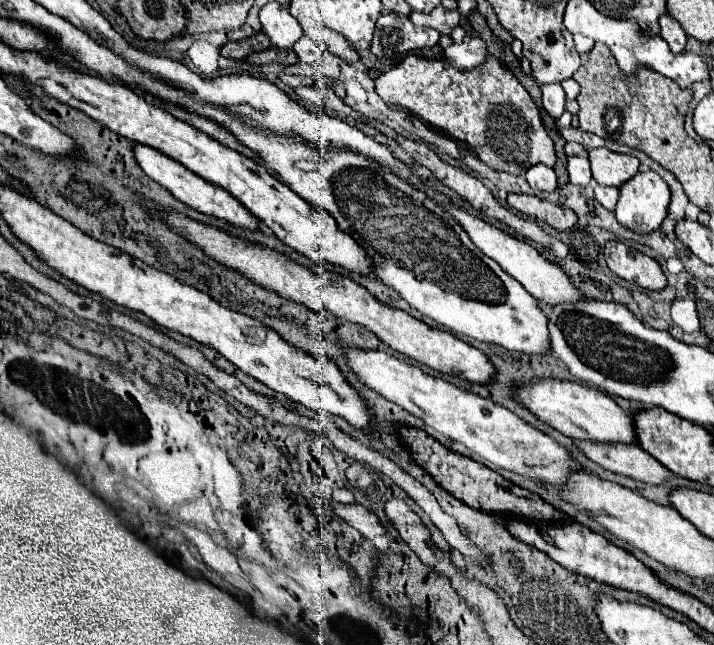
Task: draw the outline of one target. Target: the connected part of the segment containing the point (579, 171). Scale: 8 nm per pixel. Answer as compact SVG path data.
M571 156L567 162L567 172L569 172L569 182L587 186L591 182L591 172L589 172L589 160L585 156Z

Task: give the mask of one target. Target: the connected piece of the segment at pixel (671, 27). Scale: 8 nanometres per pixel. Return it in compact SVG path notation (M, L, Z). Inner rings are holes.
M669 14L659 18L661 24L661 38L669 44L673 54L681 54L685 52L685 44L687 44L687 34L683 32L681 24L677 20L673 20Z

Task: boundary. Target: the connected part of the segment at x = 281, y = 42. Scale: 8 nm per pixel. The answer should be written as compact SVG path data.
M269 2L259 12L263 32L269 36L271 44L281 50L291 50L295 42L303 36L299 22L289 14L289 8L279 2Z

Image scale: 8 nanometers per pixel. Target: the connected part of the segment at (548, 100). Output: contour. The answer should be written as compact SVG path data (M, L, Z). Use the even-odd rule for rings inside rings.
M547 84L541 86L543 92L543 108L551 114L551 118L559 118L565 112L565 92L561 84Z

